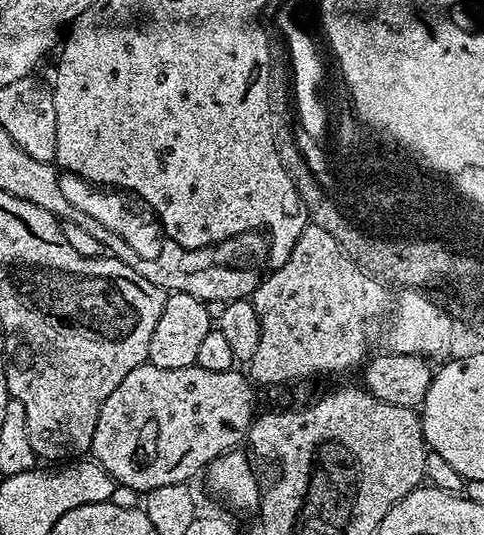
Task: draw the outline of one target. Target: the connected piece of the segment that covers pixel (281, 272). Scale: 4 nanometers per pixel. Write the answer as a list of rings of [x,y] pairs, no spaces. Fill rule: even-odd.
[[[313,224],[303,225],[302,234],[296,240],[296,244],[292,248],[288,260],[284,260],[282,266],[271,269],[271,271],[270,275],[267,273],[265,277],[263,277],[262,283],[257,286],[252,295],[252,301],[256,308],[256,316],[260,320],[260,344],[256,347],[256,356],[252,356],[249,360],[249,377],[253,379],[259,387],[278,386],[281,382],[294,382],[297,378],[310,378],[313,374],[338,374],[341,370],[348,369],[349,366],[355,366],[355,368],[361,367],[368,358],[366,345],[370,342],[370,325],[385,312],[386,305],[388,305],[389,302],[391,305],[392,302],[392,298],[386,295],[386,293],[388,293],[387,287],[370,274],[365,274],[365,272],[342,251],[342,246],[336,239],[332,236],[328,236],[328,232],[324,232],[324,228]]]

